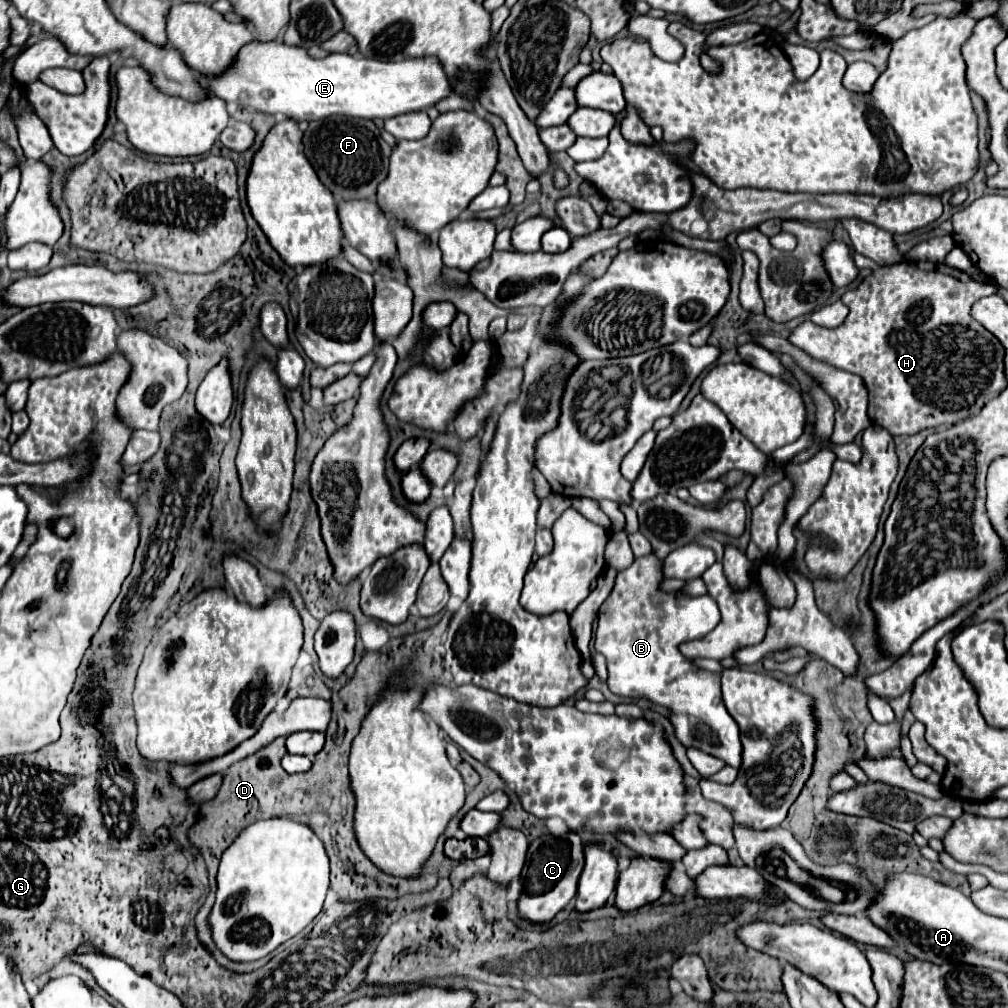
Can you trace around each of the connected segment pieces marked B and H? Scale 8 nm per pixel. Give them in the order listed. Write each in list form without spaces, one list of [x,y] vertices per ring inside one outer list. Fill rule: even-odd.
[[[653,553],[639,557],[627,569],[619,571],[617,583],[615,583],[611,595],[601,605],[599,615],[597,615],[597,631],[595,631],[593,647],[607,657],[607,669],[609,669],[607,687],[611,689],[611,693],[615,693],[619,697],[629,697],[629,699],[645,697],[653,705],[667,707],[671,711],[669,721],[675,729],[675,737],[685,749],[695,747],[707,755],[713,755],[717,759],[725,761],[727,765],[739,769],[739,765],[741,765],[739,727],[723,705],[719,675],[709,673],[705,669],[701,671],[689,659],[685,659],[679,651],[681,643],[701,639],[711,629],[715,629],[715,625],[719,621],[717,603],[709,595],[689,597],[683,591],[671,591],[671,593],[663,591],[661,583],[663,583],[661,559],[653,557]]]
[[[858,253],[853,258],[859,269],[869,268],[873,275],[863,279],[857,289],[851,289],[841,297],[841,301],[849,303],[849,317],[845,319],[845,323],[835,329],[825,329],[815,325],[813,321],[805,321],[791,333],[789,341],[817,361],[859,375],[869,393],[867,415],[875,425],[885,427],[891,435],[915,435],[923,429],[965,419],[967,415],[971,415],[971,407],[975,403],[979,411],[987,401],[991,401],[1005,389],[1005,349],[993,333],[989,333],[971,317],[971,305],[985,295],[997,293],[995,285],[979,283],[967,273],[951,269],[943,263],[933,265],[901,261],[895,265],[878,265]],[[905,405],[939,407],[915,407],[905,411]]]

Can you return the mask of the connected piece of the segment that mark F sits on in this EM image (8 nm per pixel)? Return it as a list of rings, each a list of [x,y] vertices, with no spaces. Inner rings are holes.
[[[329,117],[313,121],[303,133],[303,145],[305,157],[335,199],[371,199],[377,193],[377,185],[387,177],[391,147],[383,141],[379,127],[369,119]]]

